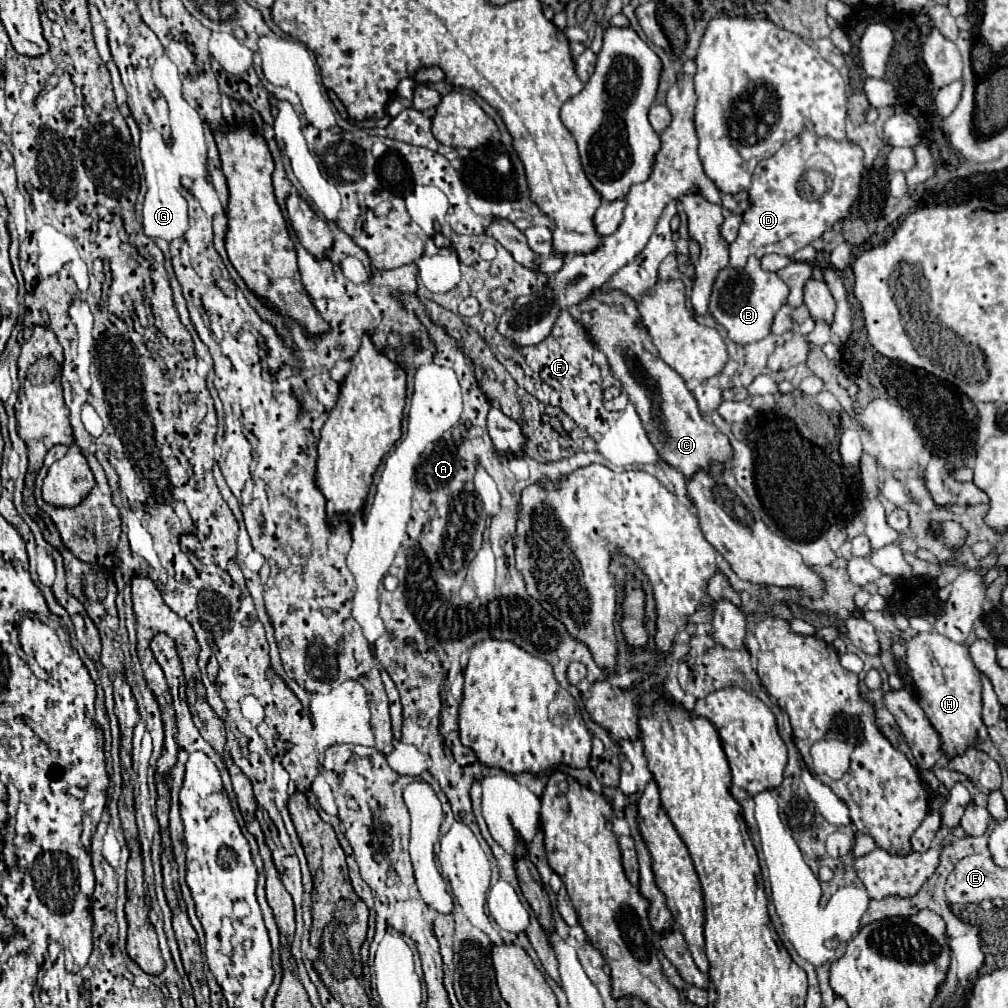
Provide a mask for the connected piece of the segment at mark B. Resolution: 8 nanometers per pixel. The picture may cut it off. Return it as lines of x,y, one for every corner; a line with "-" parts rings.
749,257
747,265
743,269
725,267
719,271
713,291
711,291
711,303
709,313
717,319
719,325
723,325
735,343
755,343
769,335
771,323
775,313
787,303
789,287
783,283
783,279
777,273
763,271
757,257

